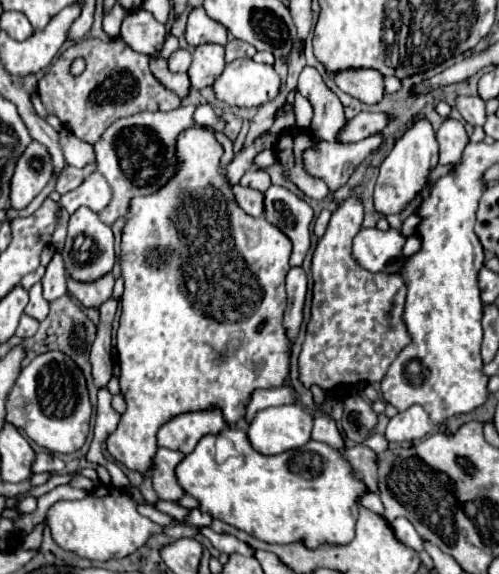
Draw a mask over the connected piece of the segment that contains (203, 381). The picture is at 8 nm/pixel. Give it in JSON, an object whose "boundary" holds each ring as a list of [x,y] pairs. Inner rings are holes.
{"boundary":[[[189,127],[179,133],[175,141],[175,157],[177,157],[177,171],[173,177],[155,193],[147,197],[133,197],[129,203],[129,217],[123,227],[123,239],[121,239],[121,277],[125,281],[125,293],[121,299],[121,323],[117,331],[117,359],[121,365],[121,395],[125,397],[127,411],[121,415],[121,423],[115,433],[107,437],[107,449],[109,453],[123,463],[129,469],[147,471],[147,465],[151,465],[151,457],[155,457],[157,446],[157,432],[161,425],[165,425],[169,419],[181,413],[189,411],[199,411],[199,409],[211,409],[211,407],[221,407],[225,421],[229,425],[237,423],[245,415],[247,401],[255,389],[267,389],[271,385],[281,385],[289,377],[289,341],[283,333],[283,309],[287,305],[287,295],[285,295],[285,275],[291,269],[289,267],[289,255],[291,255],[291,241],[289,237],[271,225],[265,217],[253,219],[249,217],[239,205],[235,203],[231,185],[227,181],[225,169],[219,165],[221,155],[223,155],[223,145],[215,139],[215,129],[211,127]],[[243,227],[255,227],[251,231],[257,233],[255,243],[249,243]],[[261,321],[267,321],[265,329],[259,333],[257,325]]]}

